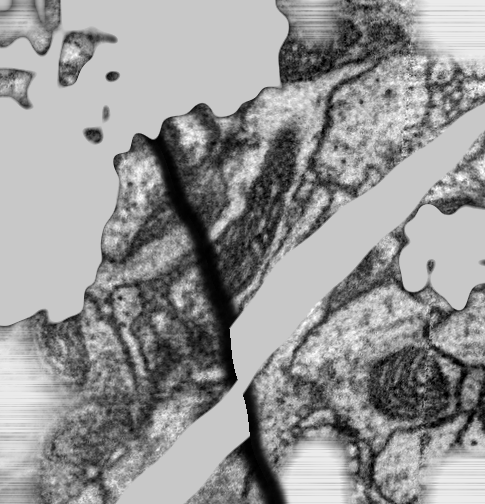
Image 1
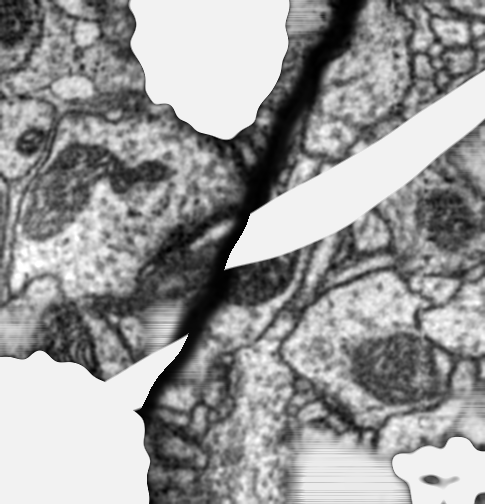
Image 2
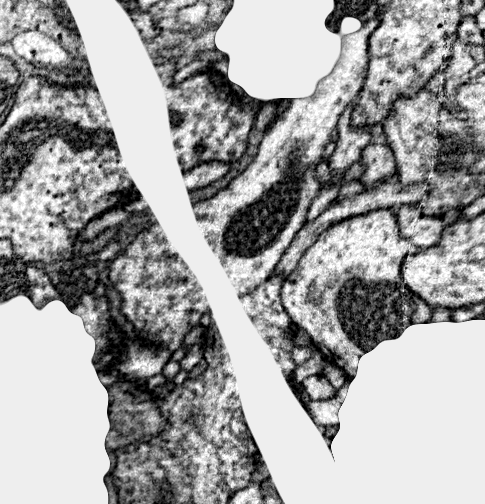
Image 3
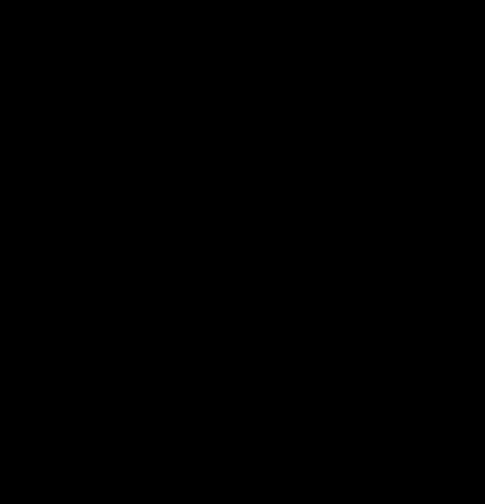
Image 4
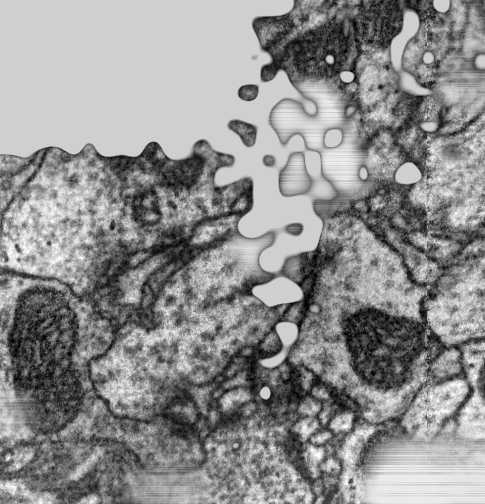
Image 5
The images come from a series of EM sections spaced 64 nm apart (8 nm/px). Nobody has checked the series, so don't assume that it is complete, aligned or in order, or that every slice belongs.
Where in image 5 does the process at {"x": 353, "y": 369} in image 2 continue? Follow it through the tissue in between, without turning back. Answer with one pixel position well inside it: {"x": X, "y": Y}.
{"x": 364, "y": 335}

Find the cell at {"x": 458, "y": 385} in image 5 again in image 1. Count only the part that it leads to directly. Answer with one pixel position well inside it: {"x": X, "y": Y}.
{"x": 409, "y": 466}

